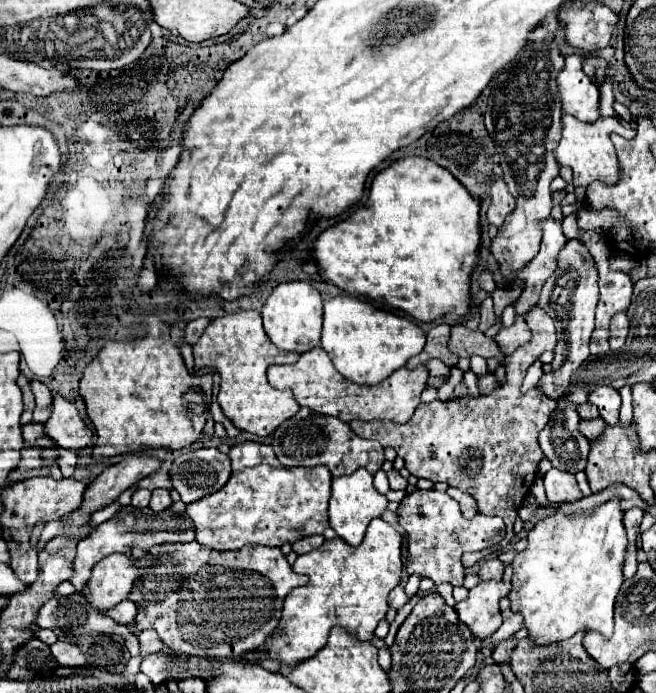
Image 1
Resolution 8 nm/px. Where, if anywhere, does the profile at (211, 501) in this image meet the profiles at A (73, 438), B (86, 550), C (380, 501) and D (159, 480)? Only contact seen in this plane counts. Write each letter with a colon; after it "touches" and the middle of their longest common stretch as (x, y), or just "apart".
A: apart
B: touches (193, 532)
C: touches (328, 502)
D: apart

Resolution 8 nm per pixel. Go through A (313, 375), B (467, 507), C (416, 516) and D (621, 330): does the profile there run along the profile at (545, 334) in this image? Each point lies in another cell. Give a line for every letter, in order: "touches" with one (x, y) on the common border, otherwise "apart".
A: touches (387, 420)
B: touches (467, 493)
C: touches (491, 545)
D: apart

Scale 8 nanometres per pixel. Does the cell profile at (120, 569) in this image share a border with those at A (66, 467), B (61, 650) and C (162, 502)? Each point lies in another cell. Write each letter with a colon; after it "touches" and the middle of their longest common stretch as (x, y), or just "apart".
A: apart
B: apart
C: apart

